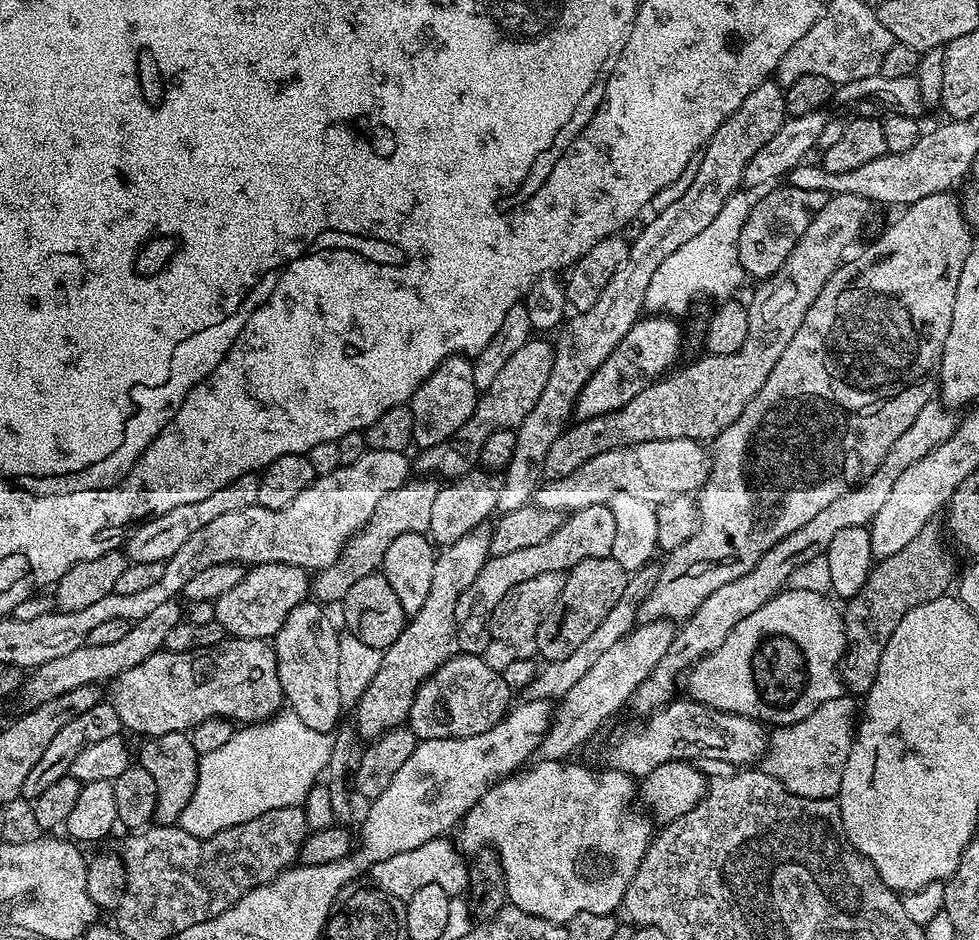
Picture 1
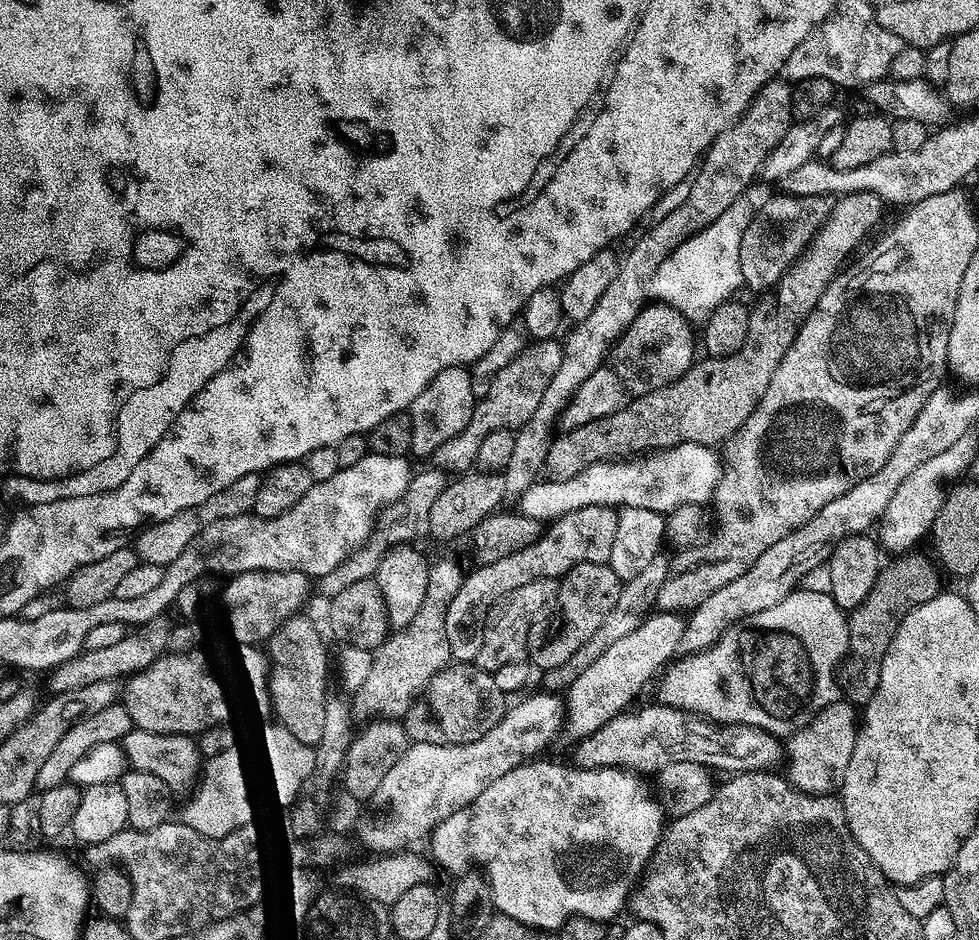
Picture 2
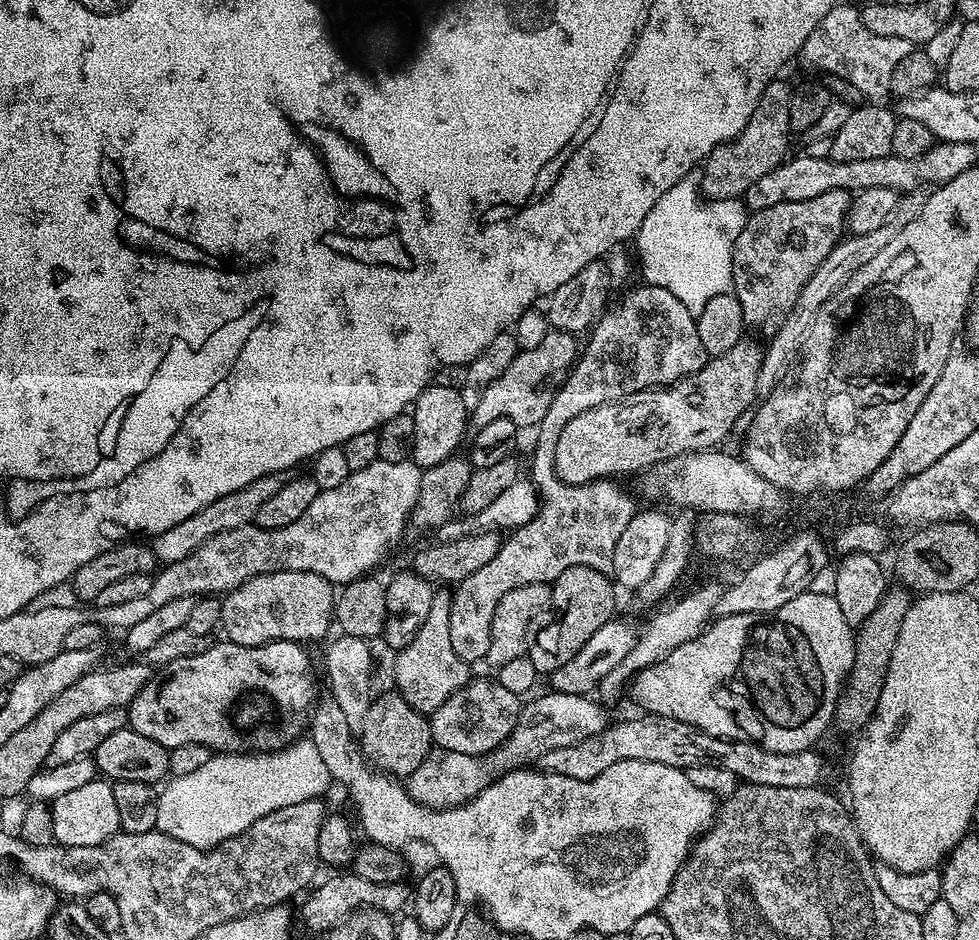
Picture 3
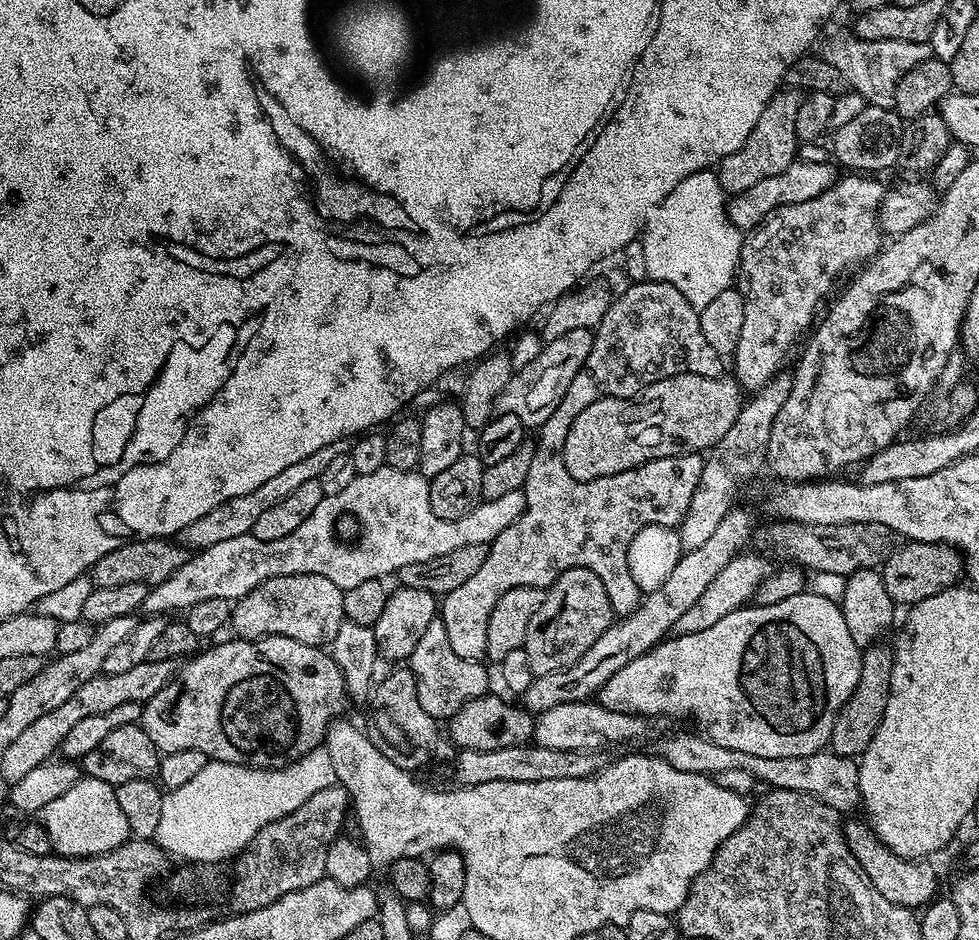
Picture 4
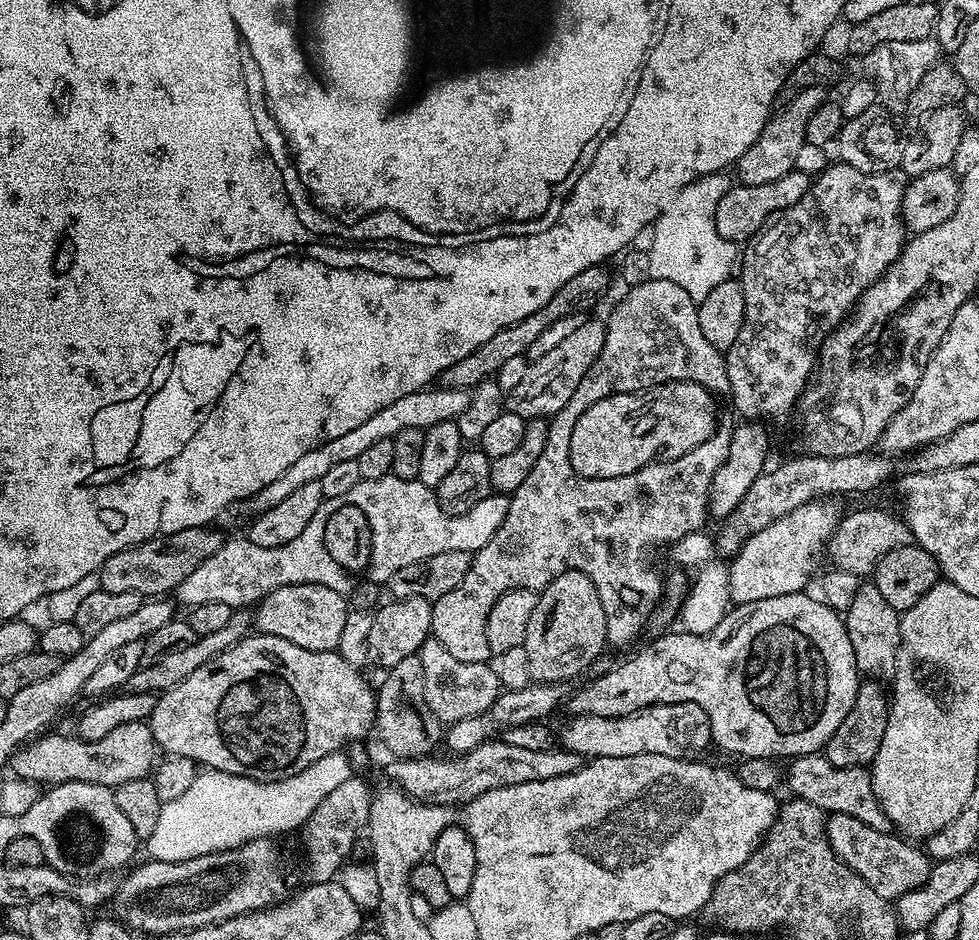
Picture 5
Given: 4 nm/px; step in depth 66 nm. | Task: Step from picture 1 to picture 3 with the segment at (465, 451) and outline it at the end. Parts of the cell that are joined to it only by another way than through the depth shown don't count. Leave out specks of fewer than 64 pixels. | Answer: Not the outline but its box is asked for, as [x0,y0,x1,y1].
[471,330,578,430]

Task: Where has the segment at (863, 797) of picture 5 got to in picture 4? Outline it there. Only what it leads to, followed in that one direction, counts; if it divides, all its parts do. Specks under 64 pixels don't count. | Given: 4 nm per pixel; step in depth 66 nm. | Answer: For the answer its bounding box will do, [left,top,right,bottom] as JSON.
[659,732,861,814]

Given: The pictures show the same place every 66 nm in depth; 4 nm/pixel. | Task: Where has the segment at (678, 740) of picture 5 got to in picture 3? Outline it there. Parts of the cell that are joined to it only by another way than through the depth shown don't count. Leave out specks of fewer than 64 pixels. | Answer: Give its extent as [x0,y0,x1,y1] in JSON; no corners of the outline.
[407,690,610,808]

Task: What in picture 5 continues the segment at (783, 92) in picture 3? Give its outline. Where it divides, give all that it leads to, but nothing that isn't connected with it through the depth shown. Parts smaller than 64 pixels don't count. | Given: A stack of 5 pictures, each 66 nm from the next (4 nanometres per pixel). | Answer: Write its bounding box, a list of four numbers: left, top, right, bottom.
[734,88,826,186]

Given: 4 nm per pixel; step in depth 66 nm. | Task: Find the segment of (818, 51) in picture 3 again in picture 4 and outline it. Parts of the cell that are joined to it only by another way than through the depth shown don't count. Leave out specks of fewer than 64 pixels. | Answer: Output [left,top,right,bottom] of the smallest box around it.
[822,34,932,108]

